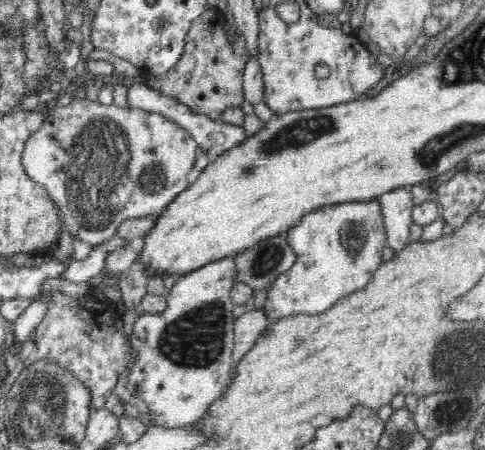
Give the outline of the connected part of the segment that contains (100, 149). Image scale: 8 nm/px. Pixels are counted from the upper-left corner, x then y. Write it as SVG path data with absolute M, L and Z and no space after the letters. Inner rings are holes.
M87 98L70 102L63 108L53 108L44 118L42 127L32 133L25 141L20 167L29 179L38 183L48 192L48 196L60 206L65 216L67 232L89 246L98 246L116 236L117 227L127 219L125 203L133 198L139 200L139 188L149 196L159 196L161 200L151 206L151 214L162 210L189 186L189 172L195 166L198 141L178 122L162 113L149 112L147 109L103 106Z

